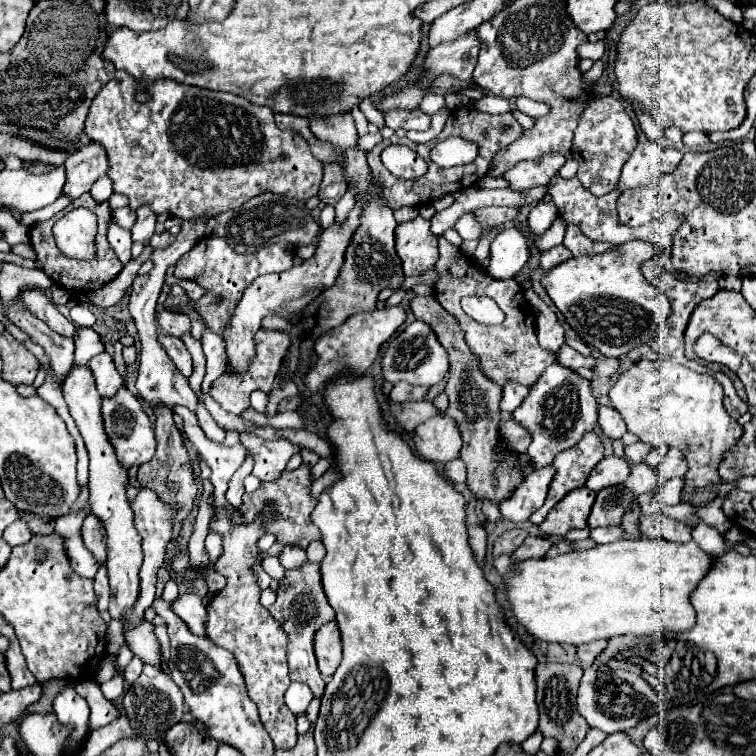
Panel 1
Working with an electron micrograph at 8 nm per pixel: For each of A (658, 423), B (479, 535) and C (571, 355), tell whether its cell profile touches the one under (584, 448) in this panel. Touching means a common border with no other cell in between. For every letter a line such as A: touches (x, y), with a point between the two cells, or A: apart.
A: apart
B: apart
C: apart

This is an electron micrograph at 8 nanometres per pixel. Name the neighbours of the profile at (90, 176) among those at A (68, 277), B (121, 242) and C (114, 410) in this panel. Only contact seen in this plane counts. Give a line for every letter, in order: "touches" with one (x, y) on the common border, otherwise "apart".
A: touches (81, 194)
B: apart
C: apart

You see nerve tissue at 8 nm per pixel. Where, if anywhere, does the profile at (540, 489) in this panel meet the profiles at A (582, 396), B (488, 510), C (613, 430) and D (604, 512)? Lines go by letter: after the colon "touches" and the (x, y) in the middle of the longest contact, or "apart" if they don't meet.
A: touches (543, 466)
B: touches (500, 512)
C: apart
D: apart

